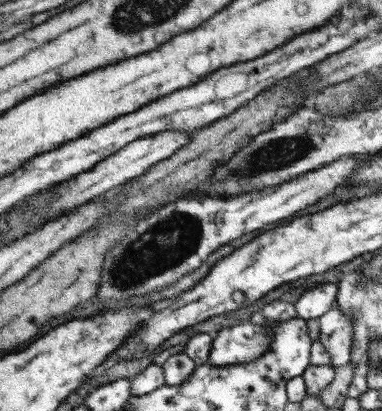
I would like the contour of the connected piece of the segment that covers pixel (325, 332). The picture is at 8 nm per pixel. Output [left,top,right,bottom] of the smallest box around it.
[317,302,353,369]

